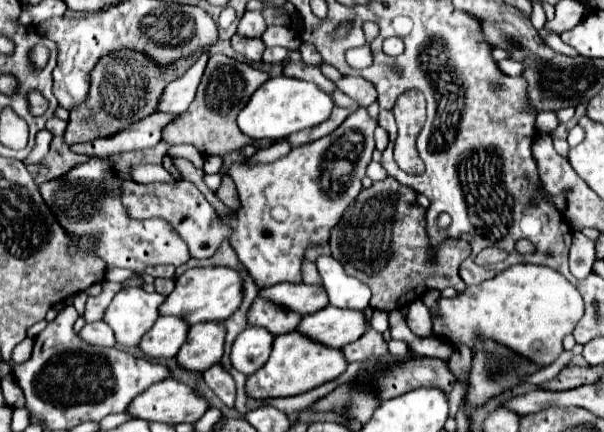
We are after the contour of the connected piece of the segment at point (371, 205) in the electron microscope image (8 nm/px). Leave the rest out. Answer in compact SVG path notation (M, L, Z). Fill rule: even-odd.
M386 177L384 181L372 183L370 189L362 189L330 231L328 243L332 257L350 277L356 277L372 289L372 309L390 313L406 307L430 289L466 289L458 267L472 253L470 243L464 239L446 239L432 253L426 235L426 209L420 207L416 197L418 193L414 189Z

